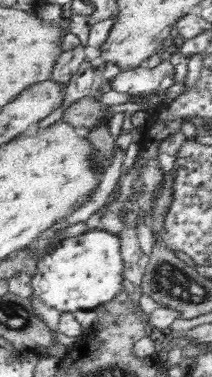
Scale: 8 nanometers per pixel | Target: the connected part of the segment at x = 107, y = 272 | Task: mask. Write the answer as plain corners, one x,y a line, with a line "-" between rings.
89,229
78,236
54,240
54,246
36,261
31,273
32,293
60,313
96,310
123,291
124,261
119,236

